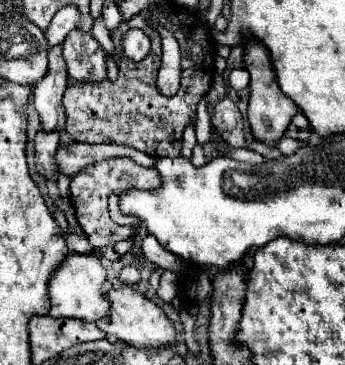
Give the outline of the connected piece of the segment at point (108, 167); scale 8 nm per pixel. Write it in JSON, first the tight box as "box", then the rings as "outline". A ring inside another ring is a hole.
{"box":[70,156,160,248],"outline":[[[116,156],[116,158],[90,164],[80,174],[76,174],[76,178],[72,178],[70,198],[76,210],[76,218],[94,248],[114,246],[118,240],[130,240],[134,236],[134,226],[128,226],[128,228],[118,226],[108,216],[108,196],[118,194],[120,190],[130,190],[132,186],[140,190],[154,190],[156,186],[160,186],[160,176],[156,174],[156,168],[144,168],[144,166],[138,166],[132,158]]]}

